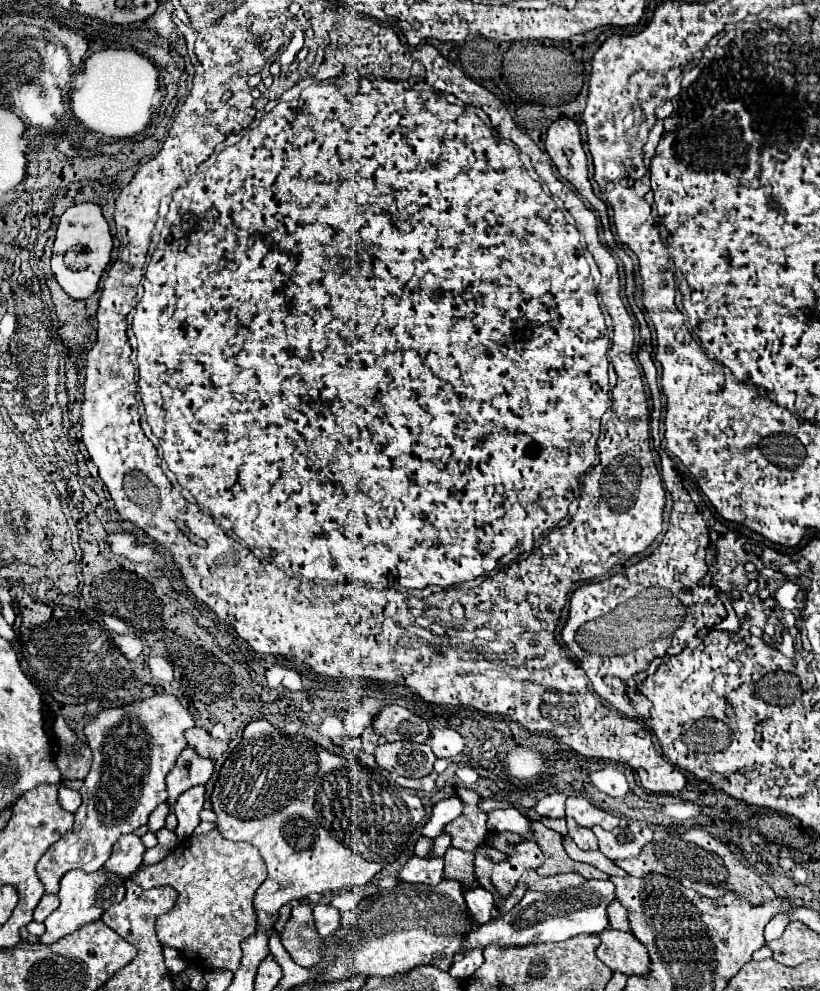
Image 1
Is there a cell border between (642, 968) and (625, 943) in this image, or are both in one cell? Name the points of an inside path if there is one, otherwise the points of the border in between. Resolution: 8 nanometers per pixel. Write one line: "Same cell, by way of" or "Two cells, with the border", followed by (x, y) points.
Same cell, by way of (633, 949)

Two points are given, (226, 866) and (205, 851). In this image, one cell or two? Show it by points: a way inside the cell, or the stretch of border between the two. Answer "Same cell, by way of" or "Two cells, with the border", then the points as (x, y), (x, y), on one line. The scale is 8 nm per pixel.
Same cell, by way of (218, 859)

